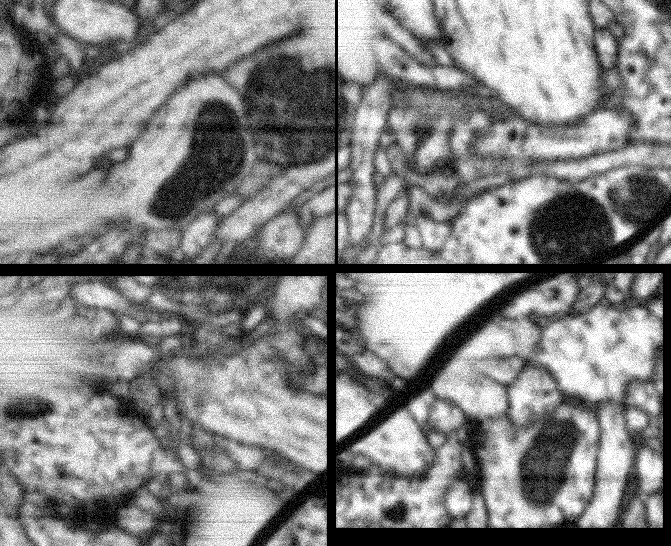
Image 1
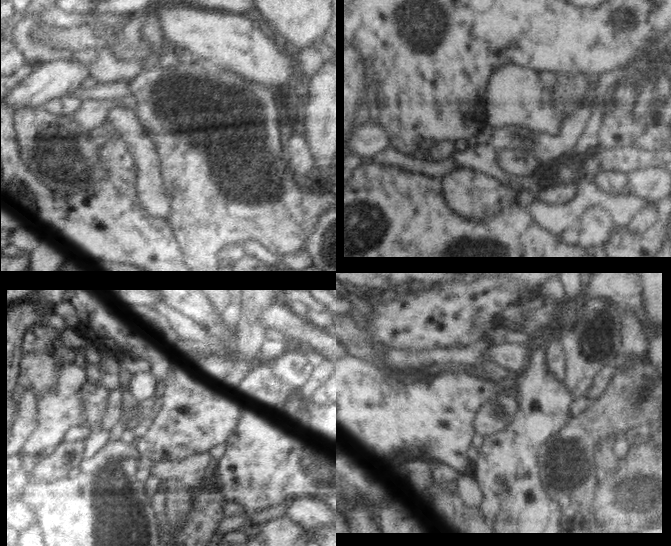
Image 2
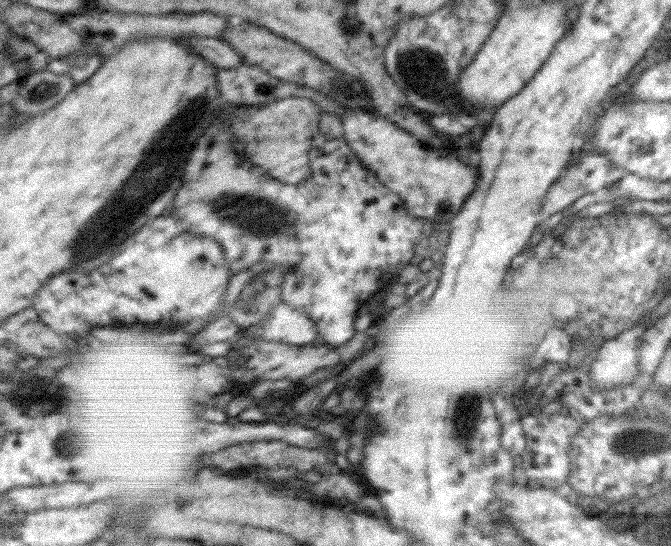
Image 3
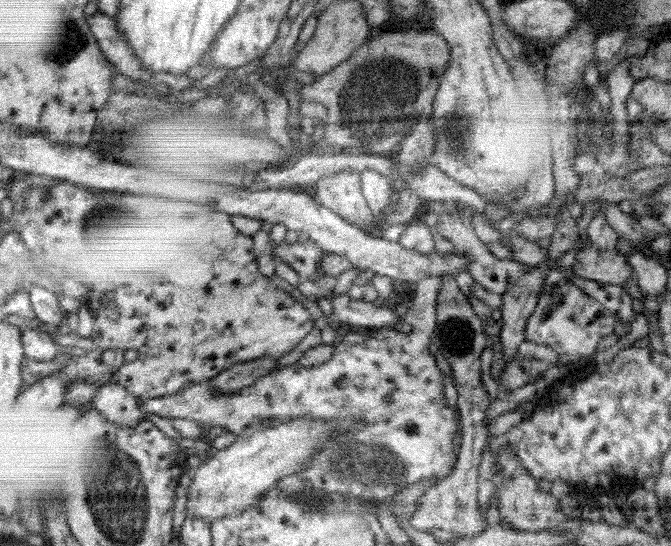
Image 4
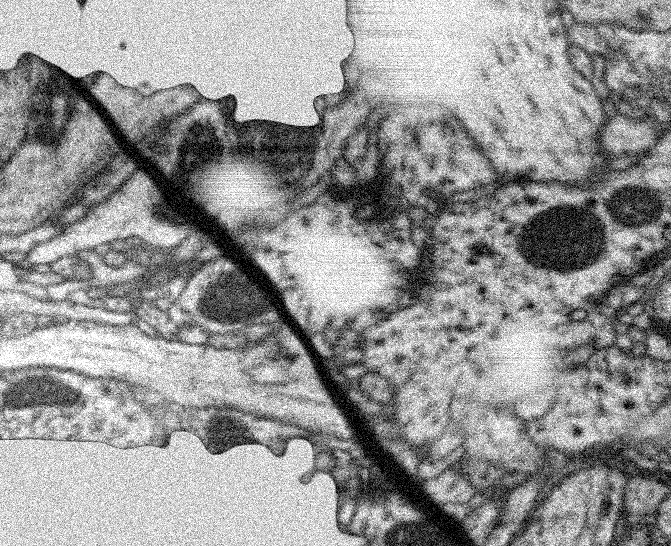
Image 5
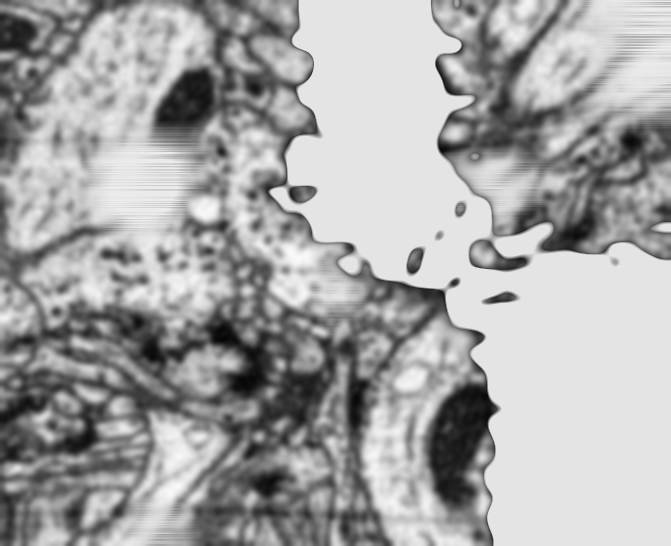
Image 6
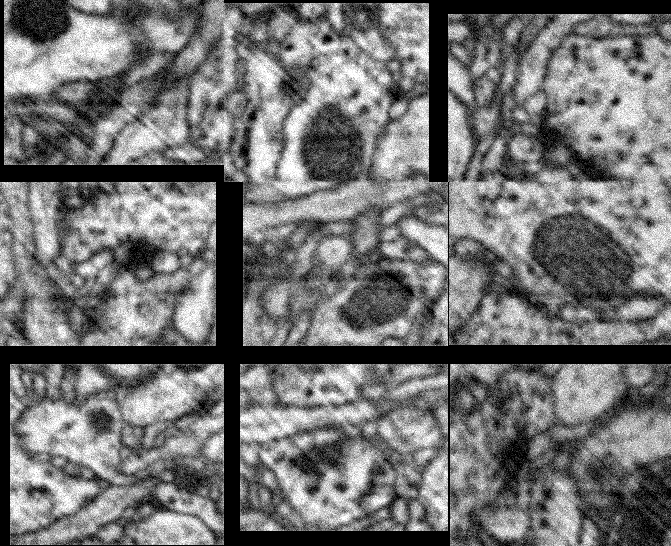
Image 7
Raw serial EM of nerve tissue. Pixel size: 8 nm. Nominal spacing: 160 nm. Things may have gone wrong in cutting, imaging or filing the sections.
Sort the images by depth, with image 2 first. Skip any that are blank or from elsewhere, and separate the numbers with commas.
2, 7, 4, 1, 5, 6, 3

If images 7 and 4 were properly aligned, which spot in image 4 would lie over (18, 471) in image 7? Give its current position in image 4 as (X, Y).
(231, 292)

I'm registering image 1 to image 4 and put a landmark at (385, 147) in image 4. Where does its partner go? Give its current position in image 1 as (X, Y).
(288, 154)

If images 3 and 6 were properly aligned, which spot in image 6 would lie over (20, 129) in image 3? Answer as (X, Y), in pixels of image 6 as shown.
(23, 109)

